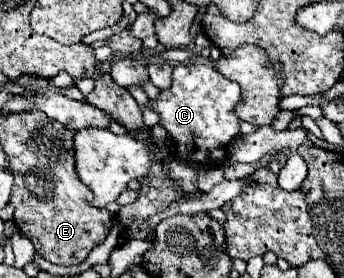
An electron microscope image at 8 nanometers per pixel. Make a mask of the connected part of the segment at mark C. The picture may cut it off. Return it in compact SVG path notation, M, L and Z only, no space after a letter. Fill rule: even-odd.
M180 63L174 67L172 85L168 89L162 89L158 99L150 99L148 107L158 113L160 125L168 131L170 137L170 151L172 155L188 165L202 165L202 167L218 167L228 161L228 143L240 135L240 117L236 115L236 107L242 103L242 89L238 83L226 79L222 73L218 73L210 63Z

